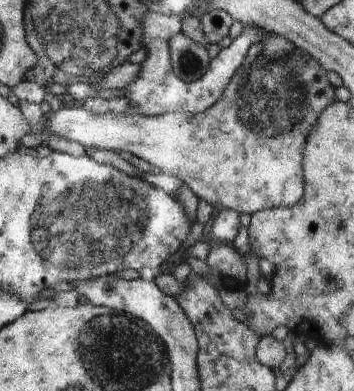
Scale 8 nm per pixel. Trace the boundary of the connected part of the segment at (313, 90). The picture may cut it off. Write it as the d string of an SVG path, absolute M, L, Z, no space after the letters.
M297 47L295 54L287 54L287 57L277 58L276 60L269 60L269 56L265 54L258 54L256 58L245 58L245 64L241 63L241 66L237 69L237 72L233 74L233 78L230 78L229 84L225 86L221 98L203 112L199 114L189 114L180 112L170 112L164 115L155 116L145 116L142 114L127 114L127 113L114 113L114 112L103 112L103 114L94 114L89 110L85 110L79 103L66 102L63 106L55 111L51 112L46 116L45 128L39 132L39 134L27 134L19 140L17 144L17 149L39 152L44 151L43 144L47 142L49 136L63 136L67 140L73 140L82 144L85 148L98 148L99 150L113 150L119 152L129 152L145 162L152 164L158 172L170 174L175 178L179 178L185 182L185 184L191 187L191 190L200 198L200 200L205 200L208 204L212 206L223 206L225 209L233 209L239 214L245 212L252 215L253 213L279 208L279 206L293 206L297 204L304 193L304 174L303 174L303 154L305 154L305 144L307 144L307 138L309 138L309 132L313 130L315 122L319 120L321 112L337 101L334 87L329 78L327 78L327 71L305 50Z

